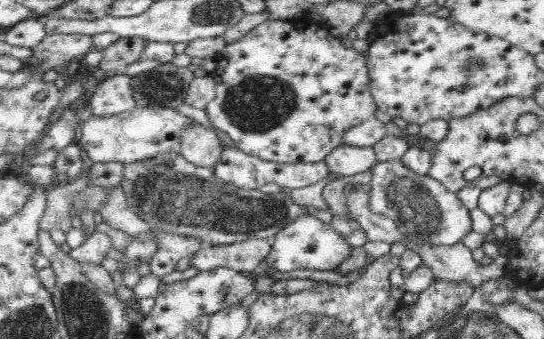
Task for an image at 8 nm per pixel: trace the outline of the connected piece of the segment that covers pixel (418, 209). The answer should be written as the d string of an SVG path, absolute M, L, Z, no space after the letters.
M401 160L377 162L371 170L370 185L369 210L397 221L398 229L413 243L453 246L472 231L470 210L463 206L458 195L429 174L413 172Z

